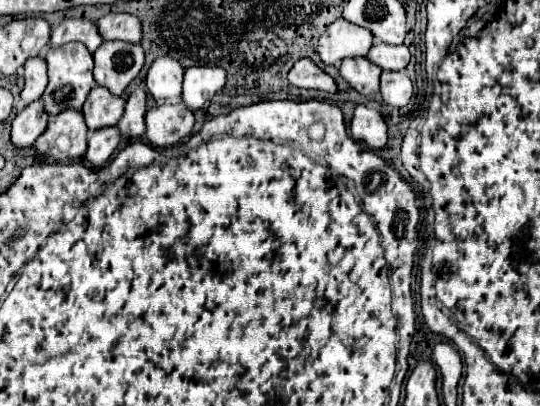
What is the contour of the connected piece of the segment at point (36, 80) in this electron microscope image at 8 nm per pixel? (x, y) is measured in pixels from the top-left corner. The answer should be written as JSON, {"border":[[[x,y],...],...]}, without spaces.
{"border":[[[30,58],[24,64],[24,88],[20,92],[20,98],[24,104],[36,102],[44,88],[48,84],[48,76],[46,76],[46,62],[42,58]]]}

